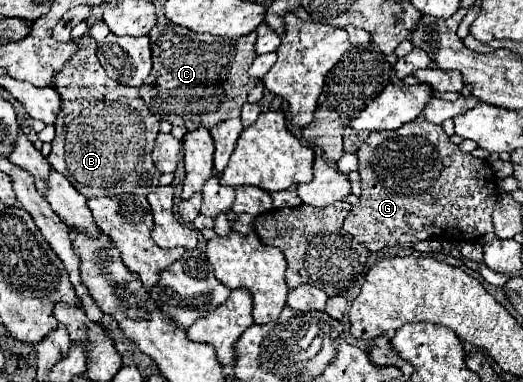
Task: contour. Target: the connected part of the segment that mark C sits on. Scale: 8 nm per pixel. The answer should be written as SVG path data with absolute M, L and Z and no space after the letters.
M157 23L149 33L153 69L139 89L145 105L159 121L169 121L189 131L199 127L213 129L221 121L239 117L247 93L257 85L247 75L255 59L255 39L257 33L253 31L229 43L219 43L211 35L199 35L181 25Z

